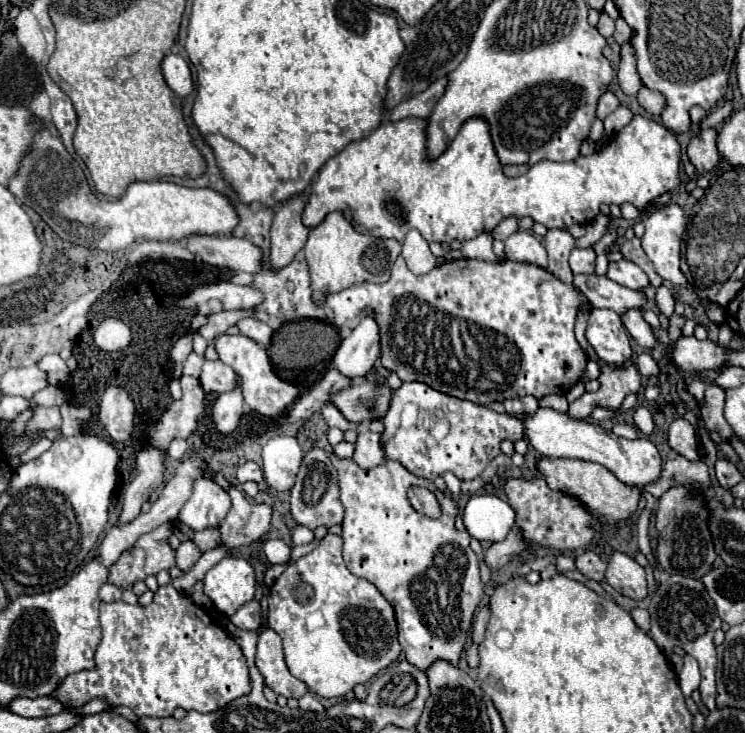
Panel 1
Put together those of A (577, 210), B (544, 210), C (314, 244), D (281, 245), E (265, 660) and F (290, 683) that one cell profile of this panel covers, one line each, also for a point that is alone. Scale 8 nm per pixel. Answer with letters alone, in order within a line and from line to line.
A B
C
D
E F

